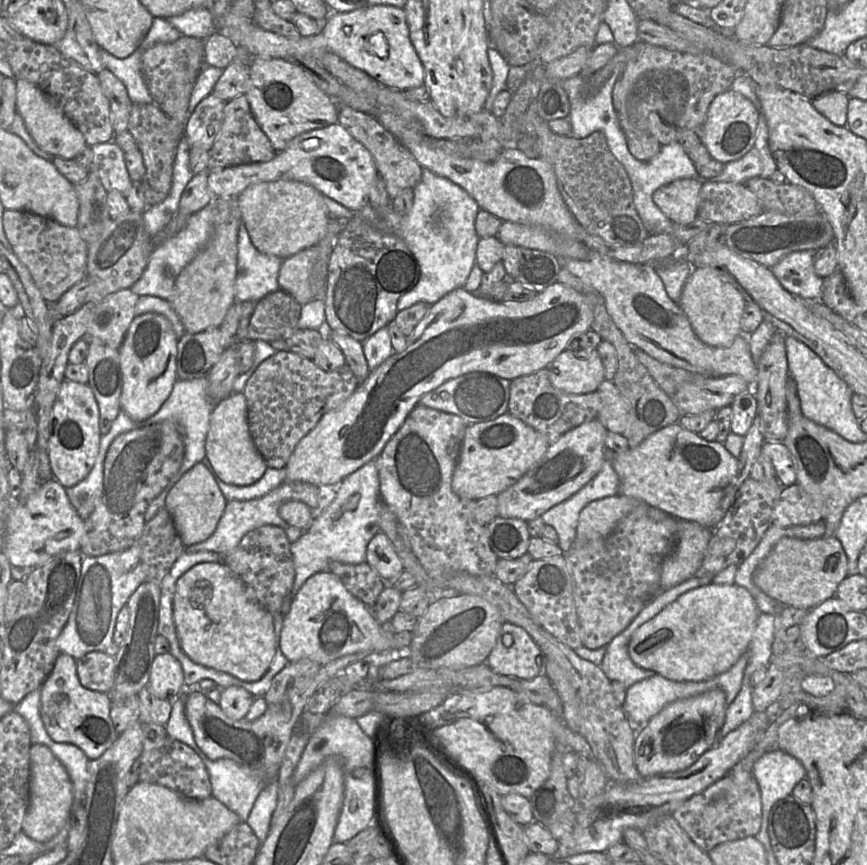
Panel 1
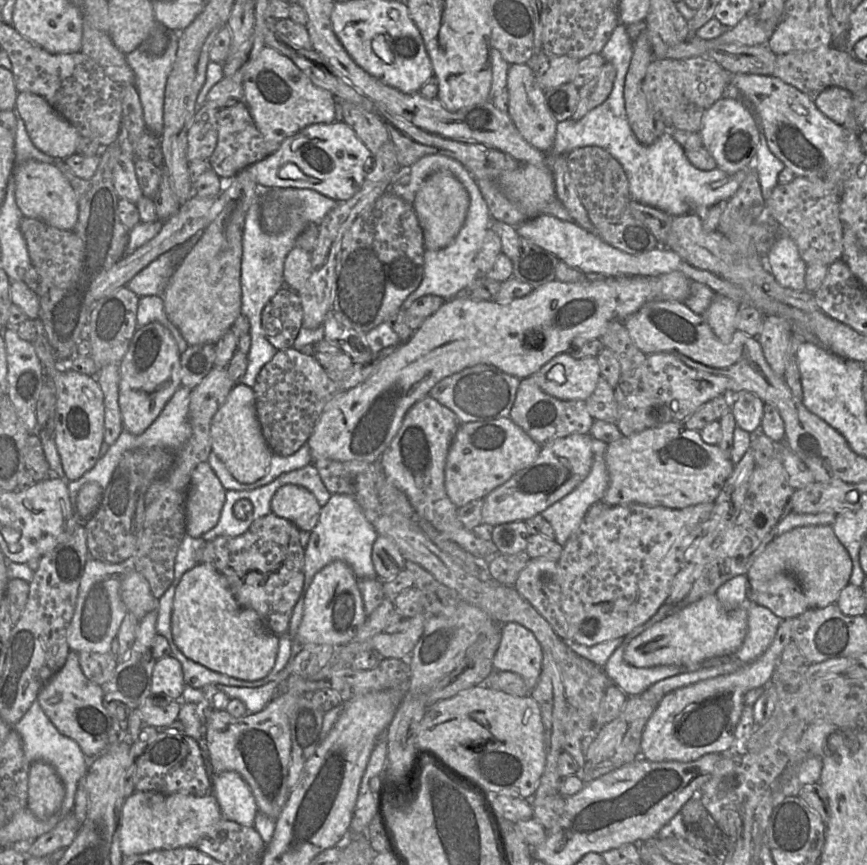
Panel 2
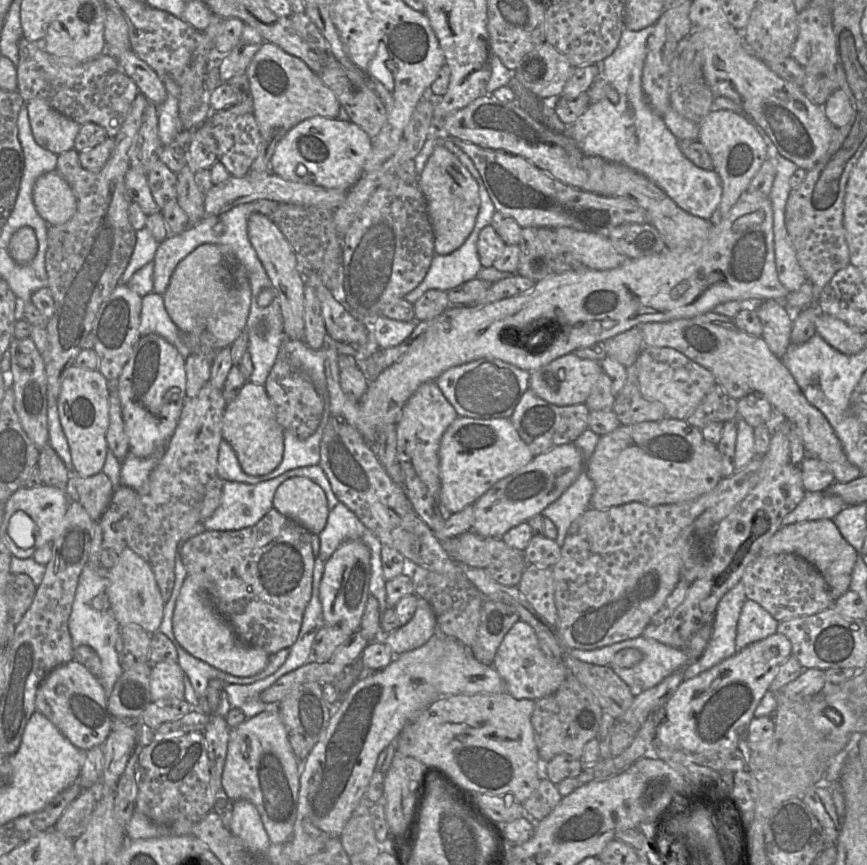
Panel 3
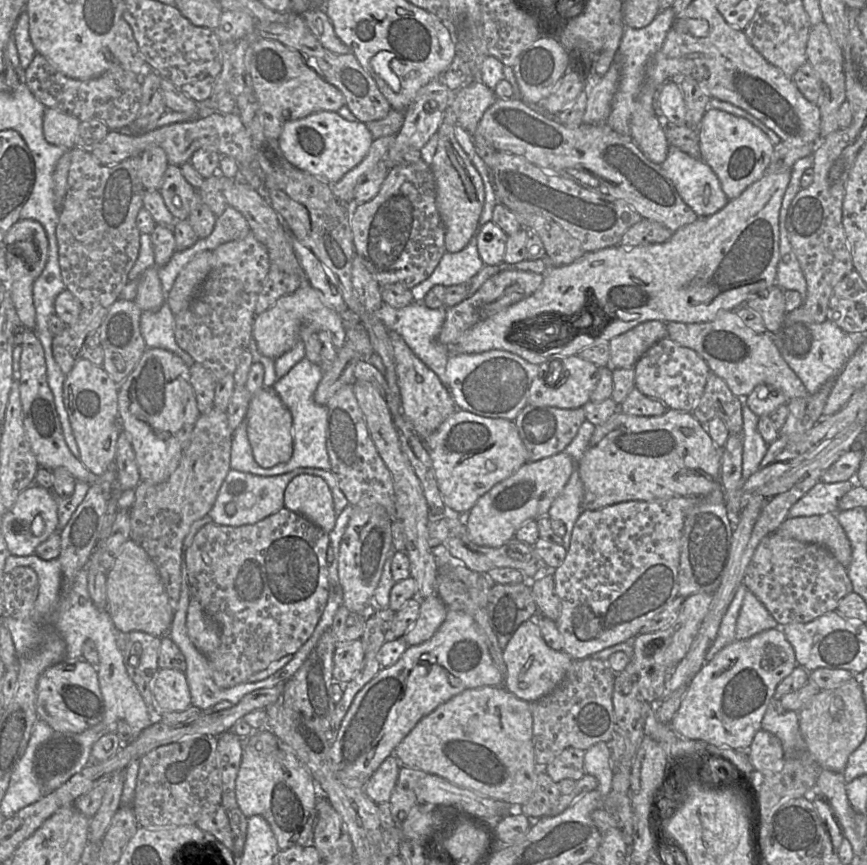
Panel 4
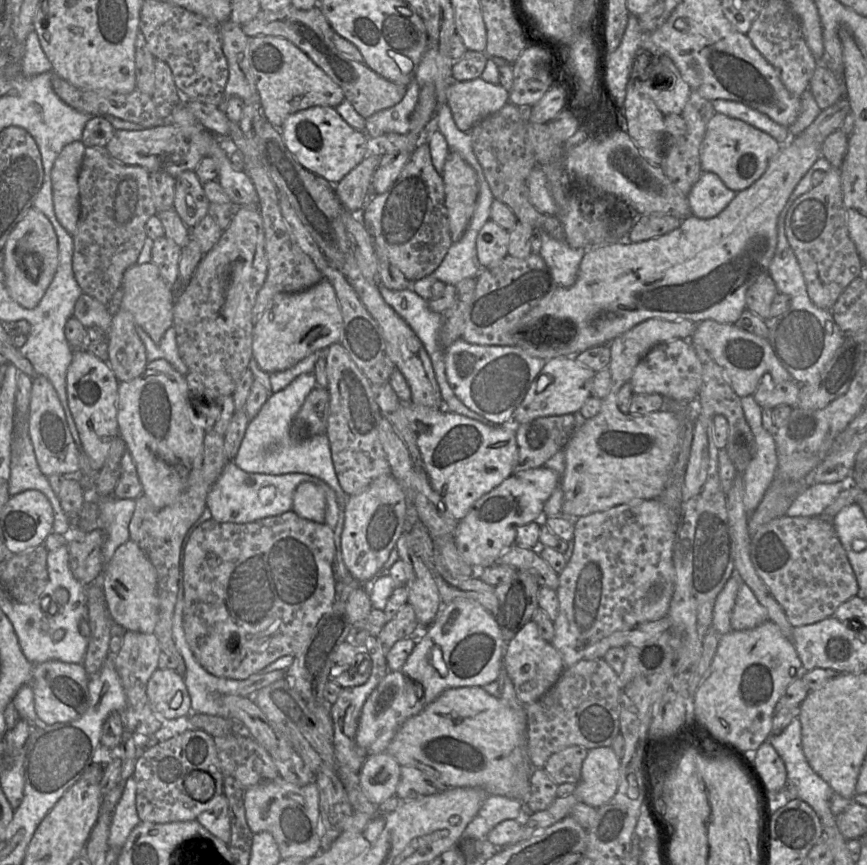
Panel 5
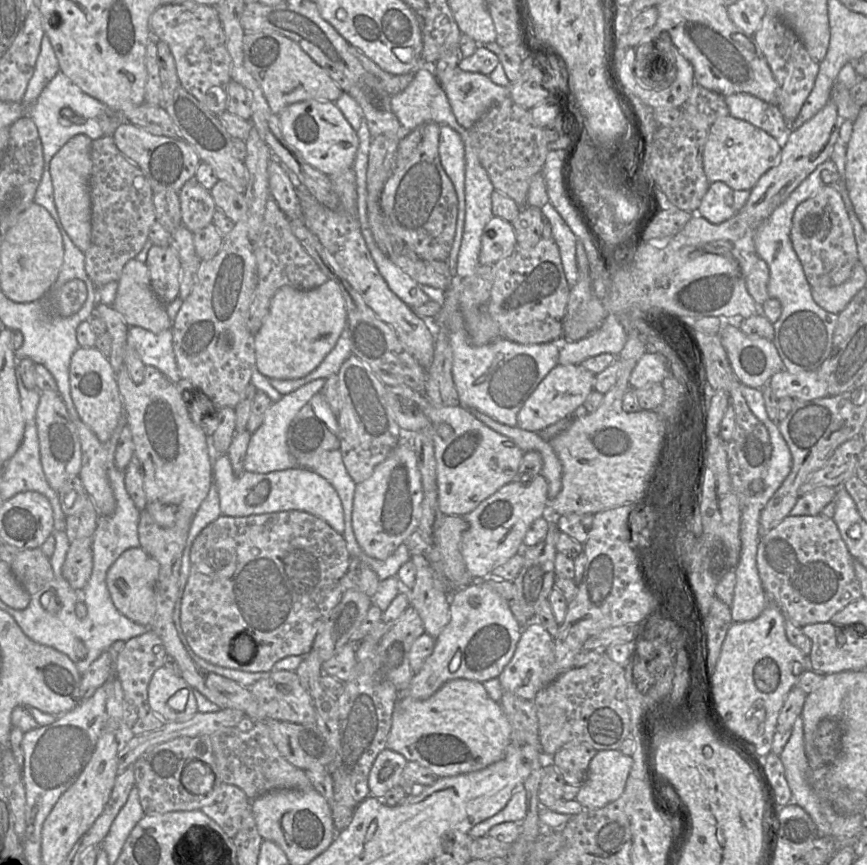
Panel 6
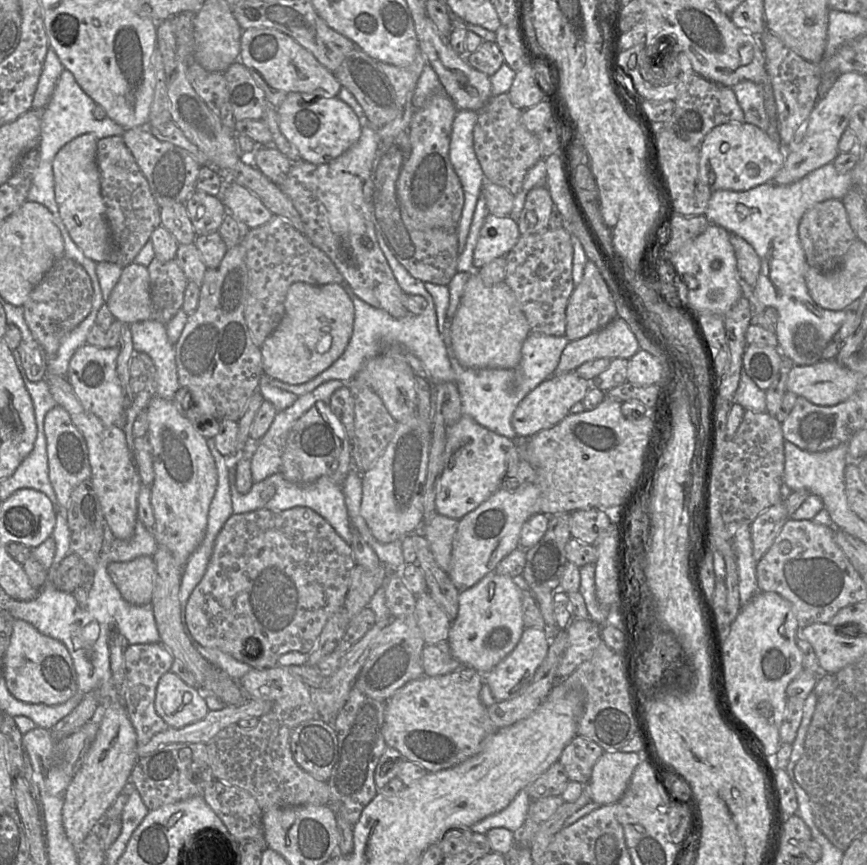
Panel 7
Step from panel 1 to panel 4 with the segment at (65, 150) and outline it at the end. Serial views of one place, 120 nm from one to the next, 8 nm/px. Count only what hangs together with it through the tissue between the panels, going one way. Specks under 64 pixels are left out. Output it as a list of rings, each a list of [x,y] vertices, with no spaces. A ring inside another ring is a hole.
[[[46,108],[43,114],[43,134],[52,145],[71,150],[76,146],[79,119],[54,108]]]

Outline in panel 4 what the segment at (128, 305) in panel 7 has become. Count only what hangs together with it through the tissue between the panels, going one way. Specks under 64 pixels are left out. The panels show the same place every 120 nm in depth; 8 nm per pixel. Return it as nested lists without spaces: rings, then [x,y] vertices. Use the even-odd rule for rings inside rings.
[[[156,266],[147,268],[139,277],[134,302],[142,312],[158,311],[166,303]]]

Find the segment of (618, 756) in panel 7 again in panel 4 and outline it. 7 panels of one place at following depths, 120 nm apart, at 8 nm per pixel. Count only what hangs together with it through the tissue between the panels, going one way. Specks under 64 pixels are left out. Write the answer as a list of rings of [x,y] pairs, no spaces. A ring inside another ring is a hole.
[[[598,742],[585,751],[584,773],[598,781],[596,790],[606,797],[611,790],[613,772],[610,762],[611,750],[606,742]]]

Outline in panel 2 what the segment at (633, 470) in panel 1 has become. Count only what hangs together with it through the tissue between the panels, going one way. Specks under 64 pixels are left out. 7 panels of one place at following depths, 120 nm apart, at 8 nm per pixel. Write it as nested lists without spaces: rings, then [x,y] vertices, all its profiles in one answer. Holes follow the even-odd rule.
[[[675,420],[608,443],[605,463],[609,473],[609,485],[602,501],[607,506],[637,503],[671,509],[714,502],[735,466],[731,459],[724,456],[718,445],[707,444],[699,431],[688,429],[684,421]]]

